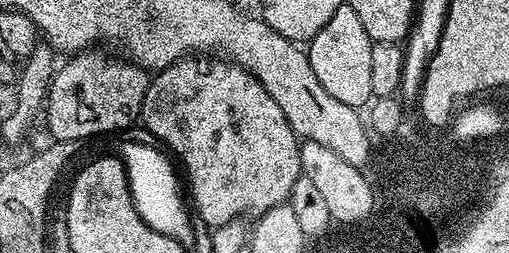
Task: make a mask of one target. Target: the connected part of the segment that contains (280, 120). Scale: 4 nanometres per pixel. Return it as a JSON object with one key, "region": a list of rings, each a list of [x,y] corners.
{"region":[[[187,55],[180,61],[175,61],[166,69],[159,69],[153,74],[152,80],[147,84],[146,94],[142,100],[142,115],[140,118],[141,124],[146,124],[146,129],[155,137],[155,142],[163,141],[165,148],[182,160],[182,165],[186,168],[186,179],[184,181],[190,184],[190,197],[194,200],[192,209],[202,216],[202,221],[209,227],[217,227],[228,223],[235,219],[245,218],[245,213],[251,213],[251,218],[257,219],[266,213],[272,207],[277,205],[285,205],[289,202],[290,192],[296,183],[296,179],[303,176],[302,164],[300,163],[300,151],[302,146],[300,138],[294,132],[294,128],[288,123],[288,119],[284,115],[284,111],[280,111],[280,107],[276,103],[276,99],[272,99],[272,95],[268,95],[268,91],[264,91],[264,87],[256,78],[254,78],[247,69],[242,69],[234,62],[225,59],[211,59],[206,55]]]}

